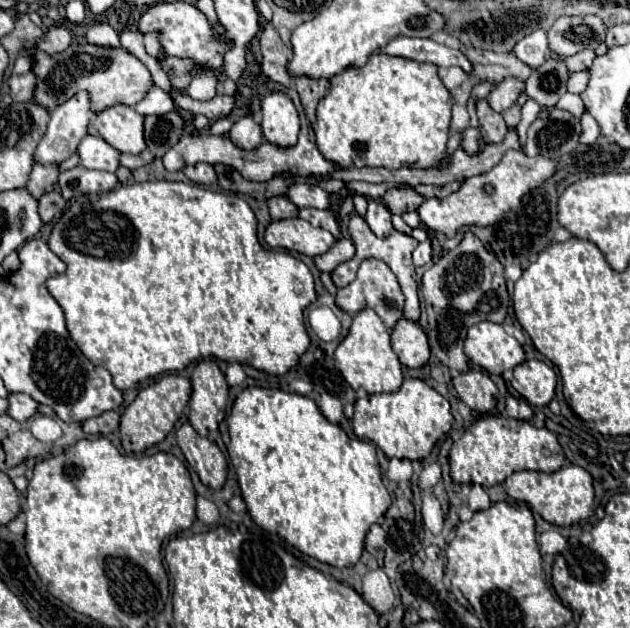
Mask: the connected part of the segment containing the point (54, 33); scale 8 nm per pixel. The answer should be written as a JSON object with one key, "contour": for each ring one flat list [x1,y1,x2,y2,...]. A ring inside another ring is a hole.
{"contour":[[55,27,45,31,45,35,41,39,35,41,43,51,47,51,49,55,53,55,55,51,63,51,69,47,71,43,71,33,65,27]]}

